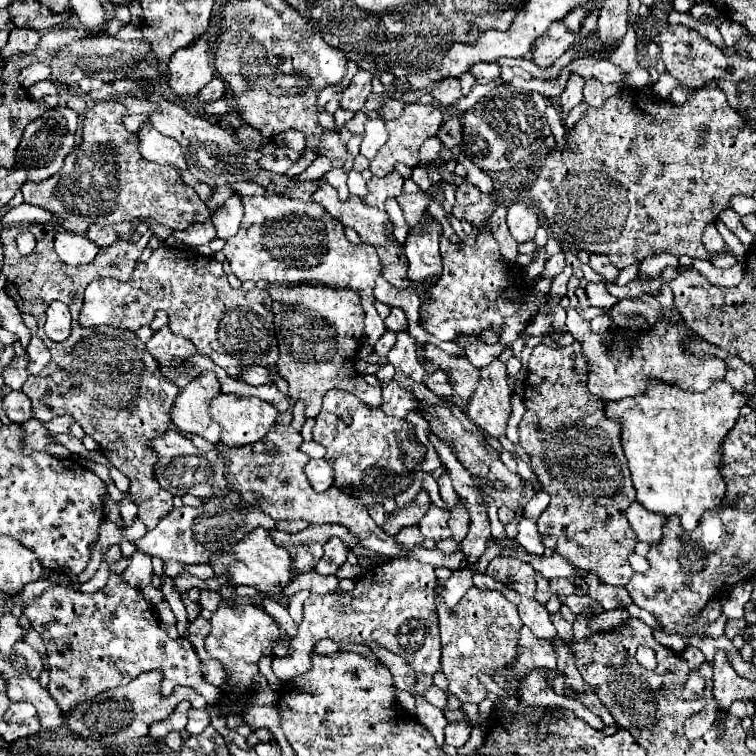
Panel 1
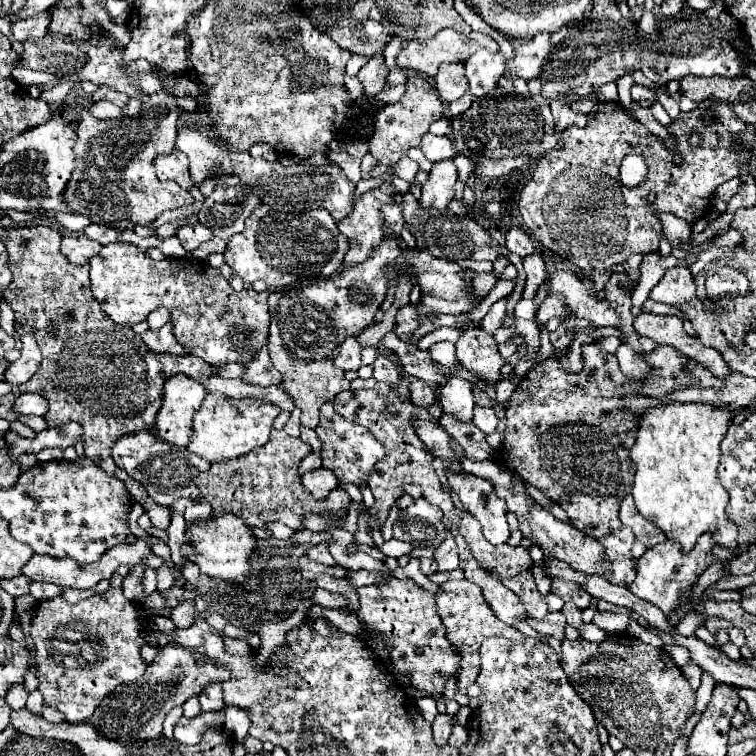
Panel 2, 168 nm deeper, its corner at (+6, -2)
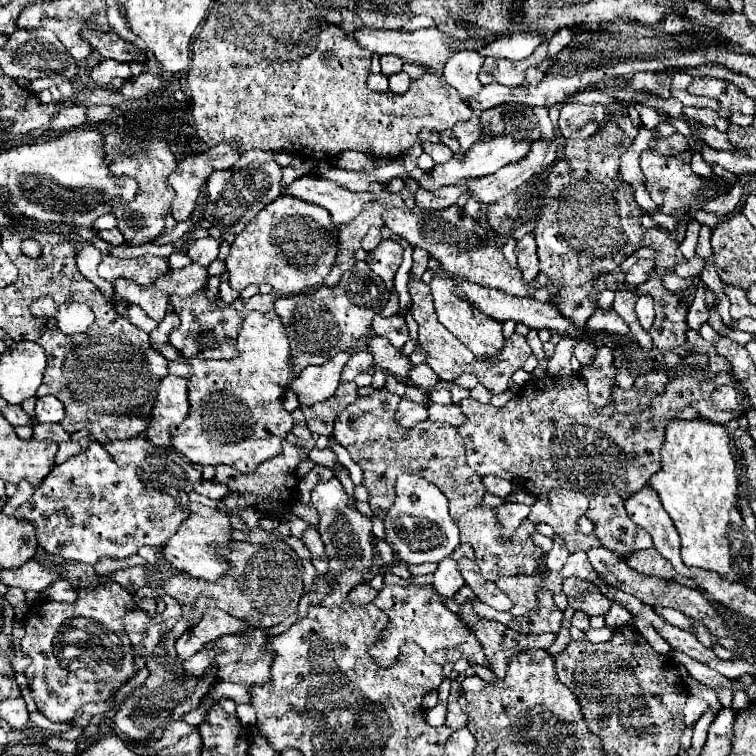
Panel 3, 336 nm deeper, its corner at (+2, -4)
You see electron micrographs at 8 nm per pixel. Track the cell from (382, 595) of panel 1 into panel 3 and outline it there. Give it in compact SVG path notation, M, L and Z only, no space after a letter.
M385 584L380 589L380 595L374 601L374 605L388 615L388 625L380 633L380 637L382 637L380 647L374 647L376 653L372 655L372 659L380 667L388 667L388 665L396 663L400 647L408 641L420 645L424 649L424 653L440 665L458 661L458 659L466 659L466 661L474 661L482 667L490 667L490 665L486 665L486 655L482 651L480 641L474 637L474 633L470 633L470 629L466 629L466 623L456 613L452 613L446 605L442 605L440 595L436 593L436 589L432 585L416 584L402 587Z

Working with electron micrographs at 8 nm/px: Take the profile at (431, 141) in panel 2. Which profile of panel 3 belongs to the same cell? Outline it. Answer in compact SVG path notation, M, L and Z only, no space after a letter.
M424 141L422 147L424 147L424 153L428 153L428 155L434 159L436 165L446 163L446 161L452 159L450 147L446 147L446 145L442 145L442 143L430 143L430 141Z

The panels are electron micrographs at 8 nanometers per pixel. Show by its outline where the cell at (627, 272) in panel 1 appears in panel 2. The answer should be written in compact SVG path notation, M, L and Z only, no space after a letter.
M657 253L644 256L640 265L640 277L631 297L631 313L634 317L641 313L642 303L648 299L650 290L663 277L664 270L677 266L690 269L690 262L677 259L673 255L665 258Z

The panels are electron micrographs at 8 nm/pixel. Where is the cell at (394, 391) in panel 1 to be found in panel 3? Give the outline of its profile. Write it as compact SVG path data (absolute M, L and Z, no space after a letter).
M508 503L508 505L502 505L502 507L496 509L498 523L502 525L506 539L510 539L514 535L514 531L528 517L528 513L530 513L530 507L520 505L520 503Z

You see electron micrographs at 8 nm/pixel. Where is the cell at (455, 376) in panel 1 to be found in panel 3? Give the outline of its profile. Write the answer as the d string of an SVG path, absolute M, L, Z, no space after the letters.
M370 337L366 341L366 349L372 353L376 367L380 367L382 371L388 371L392 375L400 375L400 377L408 377L410 371L410 359L404 357L398 349L394 349L384 337Z

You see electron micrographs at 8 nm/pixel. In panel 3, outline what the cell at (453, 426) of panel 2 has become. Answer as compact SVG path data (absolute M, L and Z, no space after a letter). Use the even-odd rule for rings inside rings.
M688 369L680 377L672 379L666 387L668 391L664 395L656 395L650 391L640 393L636 387L630 391L622 391L620 387L616 387L614 397L622 397L622 405L604 407L598 411L594 409L594 405L590 405L586 393L586 381L582 381L580 377L574 375L542 377L542 379L534 377L506 403L504 409L478 403L472 397L460 401L460 407L466 415L466 423L458 427L458 433L464 439L468 465L480 475L494 473L496 477L502 477L510 483L524 485L524 489L528 489L534 495L546 495L552 489L560 487L582 491L590 501L586 517L594 521L596 525L594 533L598 535L600 543L606 549L624 555L626 551L632 549L636 535L636 525L626 515L624 499L642 489L646 481L650 481L650 477L658 473L658 469L662 467L660 447L664 441L666 425L672 419L698 419L698 417L726 425L734 417L740 417L748 407L748 397L744 395L740 383L738 381L734 383L734 377L730 373L712 375L704 369ZM732 401L736 403L734 411L732 405L728 405Z

